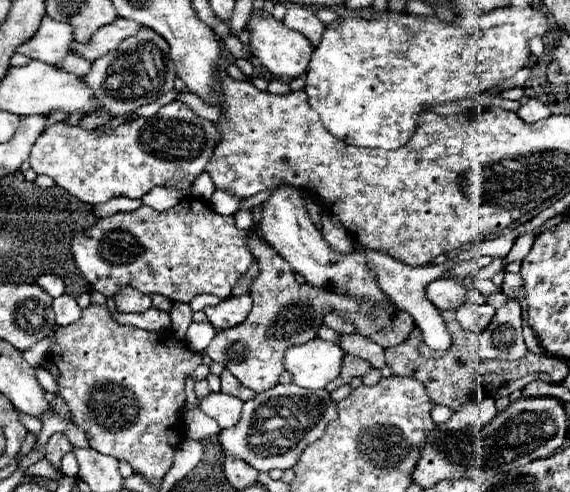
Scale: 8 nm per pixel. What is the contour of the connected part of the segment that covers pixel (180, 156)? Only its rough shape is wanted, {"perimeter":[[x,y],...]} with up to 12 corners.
{"perimeter":[[173,100],[113,130],[53,124],[37,174],[87,204],[189,188],[219,144]]}

